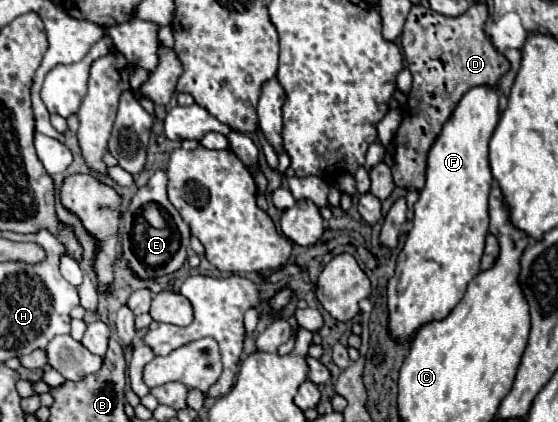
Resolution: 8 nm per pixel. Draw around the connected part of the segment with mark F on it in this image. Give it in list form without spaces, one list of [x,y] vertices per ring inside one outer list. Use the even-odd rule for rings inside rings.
[[[473,87],[463,95],[451,119],[443,125],[441,135],[427,157],[427,183],[419,193],[415,203],[413,229],[407,235],[407,241],[397,255],[395,279],[397,279],[397,303],[395,315],[389,315],[389,331],[397,339],[409,341],[419,327],[445,319],[449,311],[461,301],[461,295],[467,289],[467,283],[479,273],[479,261],[485,247],[485,237],[489,233],[489,215],[487,215],[487,197],[493,183],[489,169],[487,145],[499,121],[499,91],[497,87]]]

